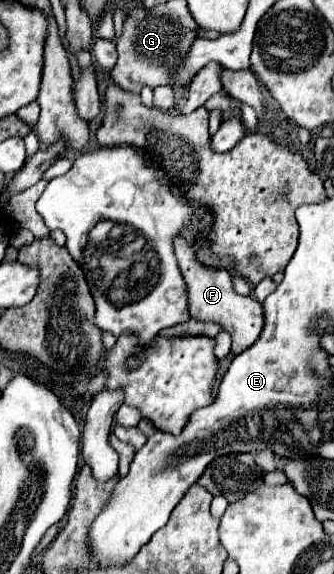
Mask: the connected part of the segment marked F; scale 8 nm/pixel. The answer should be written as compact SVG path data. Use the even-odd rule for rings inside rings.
M175 236L173 240L173 250L175 256L179 260L179 268L181 274L187 282L187 290L189 290L189 314L197 320L205 320L205 322L217 322L223 324L225 330L233 336L233 354L241 354L243 350L247 350L257 338L259 332L263 330L263 308L261 304L251 298L251 296L239 296L233 290L233 278L225 268L209 268L203 266L197 258L195 258L195 250L189 246L189 242L183 236Z

